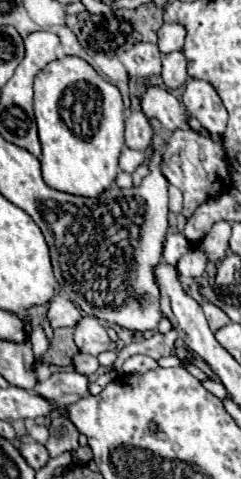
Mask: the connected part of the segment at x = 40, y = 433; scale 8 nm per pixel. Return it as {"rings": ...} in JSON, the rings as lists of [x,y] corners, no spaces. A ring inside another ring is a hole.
{"rings":[[[26,419],[24,425],[26,425],[26,433],[28,433],[32,439],[36,439],[38,443],[46,443],[46,439],[48,439],[48,429],[46,429],[46,425],[40,425],[40,423],[34,421],[34,419]]]}

